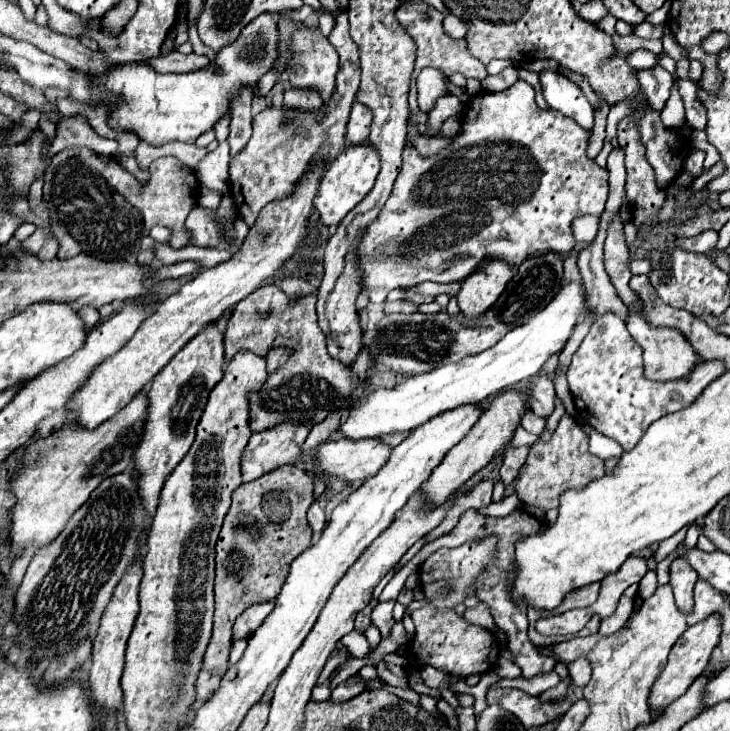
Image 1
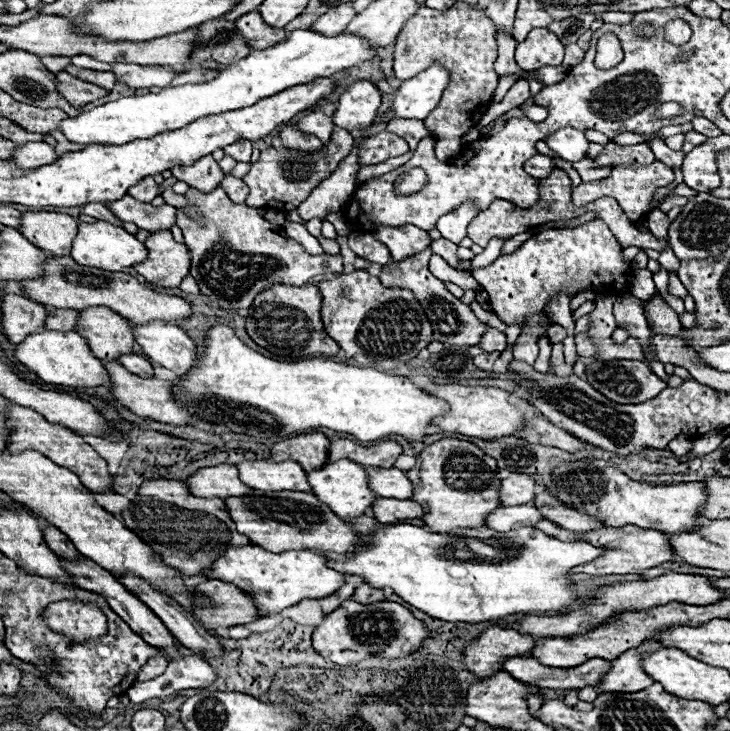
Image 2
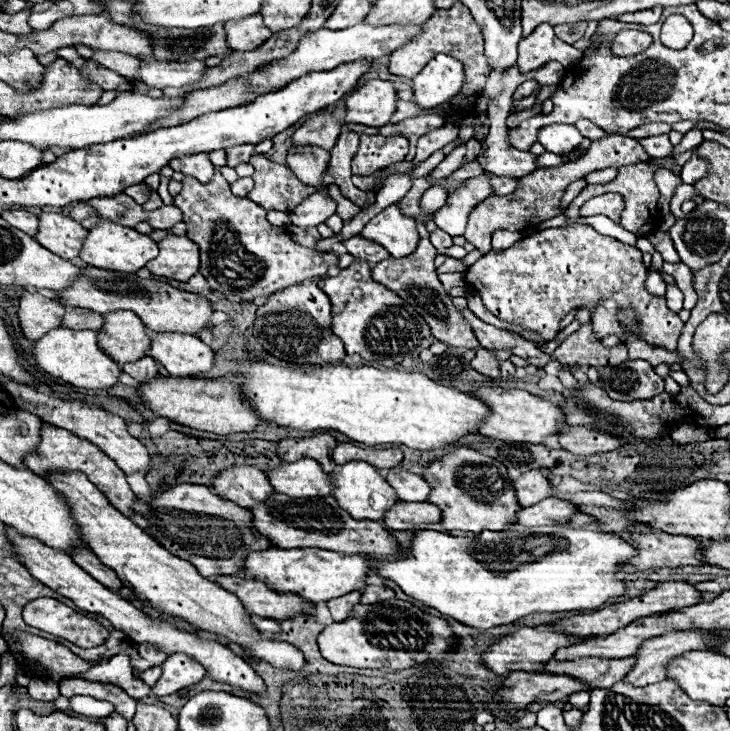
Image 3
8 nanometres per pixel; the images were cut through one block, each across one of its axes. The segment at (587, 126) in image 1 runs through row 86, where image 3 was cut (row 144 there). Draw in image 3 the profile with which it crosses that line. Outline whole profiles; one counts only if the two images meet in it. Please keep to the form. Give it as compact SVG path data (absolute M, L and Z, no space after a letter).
M550 124L538 132L538 142L554 154L570 154L582 140L584 136L572 124Z

